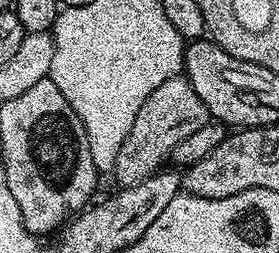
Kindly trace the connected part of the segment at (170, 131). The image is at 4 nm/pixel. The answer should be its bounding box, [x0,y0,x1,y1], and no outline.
[112,74,211,188]

